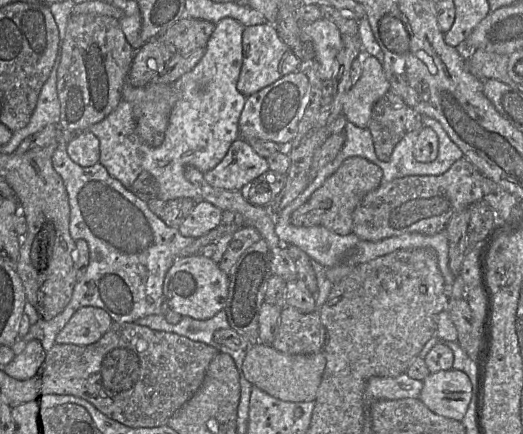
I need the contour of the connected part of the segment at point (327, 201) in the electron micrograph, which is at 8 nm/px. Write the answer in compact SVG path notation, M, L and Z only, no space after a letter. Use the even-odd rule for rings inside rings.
M363 157L345 159L308 201L292 213L290 223L296 227L323 226L339 235L352 233L355 208L366 194L381 185L382 176L382 169Z

